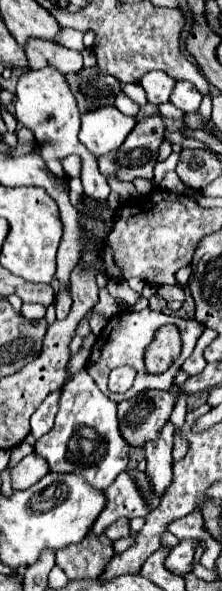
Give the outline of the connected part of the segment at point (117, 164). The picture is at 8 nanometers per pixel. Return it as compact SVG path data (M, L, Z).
M158 115L140 117L136 127L132 129L132 133L126 137L124 145L120 145L120 149L98 157L100 173L104 177L112 177L112 173L114 173L120 181L134 181L138 177L152 179L154 177L154 165L156 165L156 159L158 159L158 147L166 139L164 135L166 135L166 125L164 125L162 117L158 117Z

